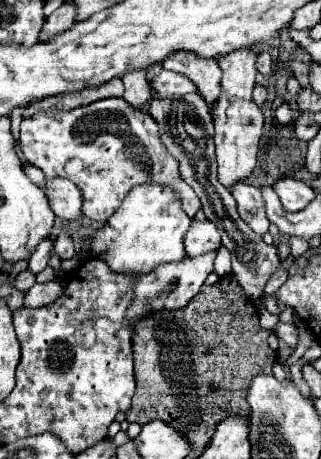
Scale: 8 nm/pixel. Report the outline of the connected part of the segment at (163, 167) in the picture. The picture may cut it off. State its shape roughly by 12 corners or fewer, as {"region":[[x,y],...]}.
{"region":[[123,97],[21,121],[25,159],[105,223],[127,191],[199,197],[157,121]]}

